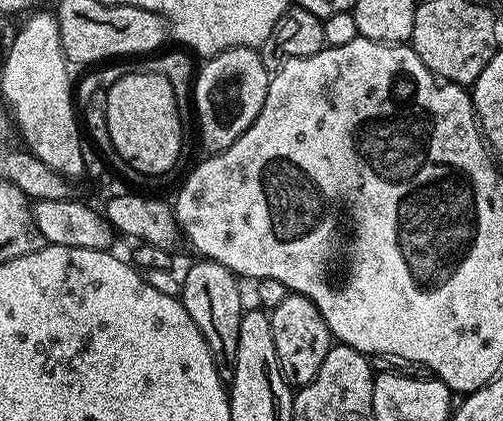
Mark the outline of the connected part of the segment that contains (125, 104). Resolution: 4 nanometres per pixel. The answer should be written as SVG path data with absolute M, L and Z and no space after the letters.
M134 71L123 75L108 89L106 95L107 130L111 135L111 143L117 148L119 155L129 161L136 171L145 172L153 179L159 178L160 173L169 173L173 164L181 157L181 128L183 122L179 115L179 107L175 99L175 91L171 83L158 73Z

